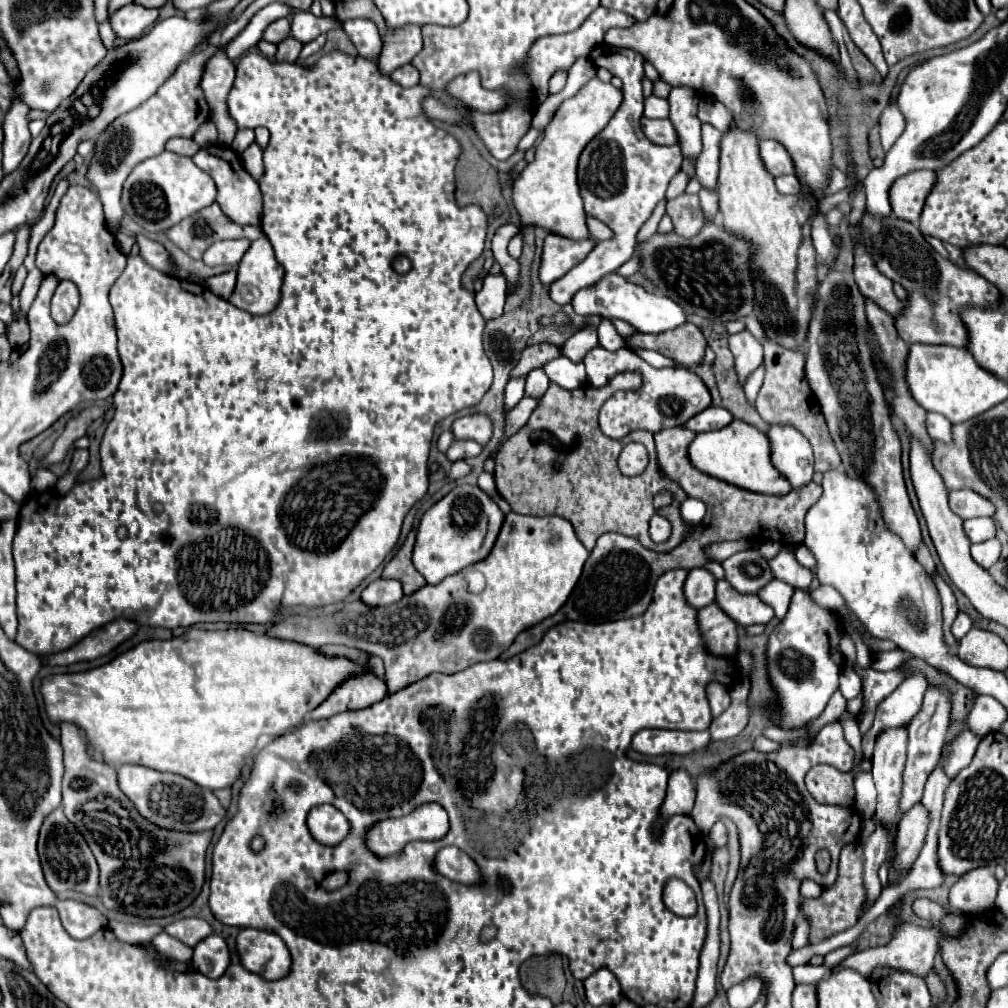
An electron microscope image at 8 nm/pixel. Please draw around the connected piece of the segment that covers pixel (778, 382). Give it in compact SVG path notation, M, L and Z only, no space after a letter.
M764 342L764 384L760 388L756 410L766 422L780 422L780 424L792 424L796 426L812 444L814 448L814 470L816 472L828 472L840 466L840 456L836 454L836 446L828 434L824 416L820 412L820 406L808 388L806 376L804 376L804 354L784 350L782 346L776 346L774 342Z

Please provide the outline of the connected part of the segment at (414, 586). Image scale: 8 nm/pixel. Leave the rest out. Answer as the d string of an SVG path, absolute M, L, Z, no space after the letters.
M414 530L408 534L404 546L398 550L398 554L384 566L382 578L394 578L402 582L404 594L414 594L416 590L420 590L426 580L424 576L420 576L420 572L414 568L410 554L412 554L412 546L414 546Z

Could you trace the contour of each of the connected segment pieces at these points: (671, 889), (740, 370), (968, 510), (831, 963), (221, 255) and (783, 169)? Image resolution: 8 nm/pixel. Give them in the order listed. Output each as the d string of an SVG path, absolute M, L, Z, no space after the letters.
M672 878L664 886L664 904L668 910L672 910L678 916L690 917L696 914L697 902L695 894L687 885L677 879Z
M742 330L728 338L728 346L734 354L734 370L738 382L744 386L748 376L762 366L762 344L748 330Z
M974 490L950 492L950 508L962 520L978 518L978 516L994 516L994 506Z
M852 944L852 946L838 948L838 950L834 950L834 952L830 952L830 954L826 954L826 956L824 956L824 966L834 968L834 966L838 966L846 956L850 956L852 952L854 952L854 944Z
M220 240L214 242L204 252L204 262L208 266L238 266L246 250L250 248L250 240Z
M772 140L760 142L760 158L764 162L764 168L772 174L772 178L778 178L782 174L794 174L792 172L792 160L788 158L788 152L784 146Z

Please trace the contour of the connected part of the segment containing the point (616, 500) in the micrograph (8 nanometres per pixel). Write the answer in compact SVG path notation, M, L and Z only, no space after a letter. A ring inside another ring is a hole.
M622 372L610 384L602 388L592 388L582 384L582 388L566 390L558 384L550 383L542 404L538 404L516 438L510 438L500 454L496 454L496 488L498 494L510 504L510 508L518 514L528 516L562 516L576 528L578 540L592 550L596 540L604 532L620 532L626 536L636 538L642 546L654 552L668 552L676 548L688 532L688 524L680 518L680 502L686 498L684 490L678 488L672 480L662 478L656 456L654 456L654 440L650 432L634 432L622 440L612 440L602 434L598 424L600 406L612 396L616 390L632 390L640 388L640 374ZM532 432L548 432L558 438L560 448L548 442L534 442L530 438ZM628 442L642 442L650 454L650 462L640 476L628 478L622 476L616 458L624 444ZM660 492L672 492L672 504L660 508L660 514L670 520L672 536L656 544L648 536L648 520L658 512L654 506L654 496Z

